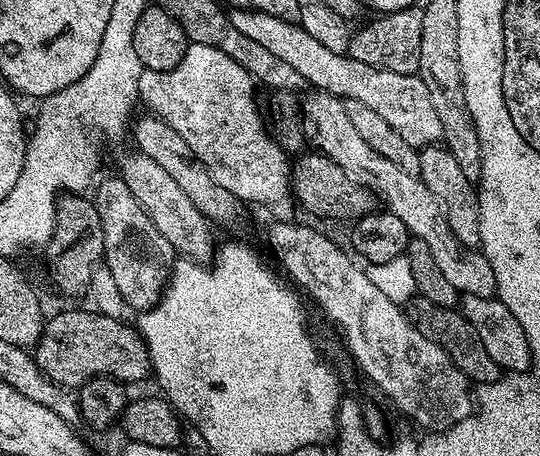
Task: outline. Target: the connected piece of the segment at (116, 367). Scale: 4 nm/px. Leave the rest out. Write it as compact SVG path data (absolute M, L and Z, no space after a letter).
M91 308L85 310L64 310L47 319L44 331L34 347L34 357L38 368L51 382L67 388L78 388L86 380L91 378L114 378L117 382L131 384L139 378L149 377L152 374L152 361L148 355L148 349L144 343L144 337L140 335L135 325L127 326L127 321L119 318L110 318L97 314Z

